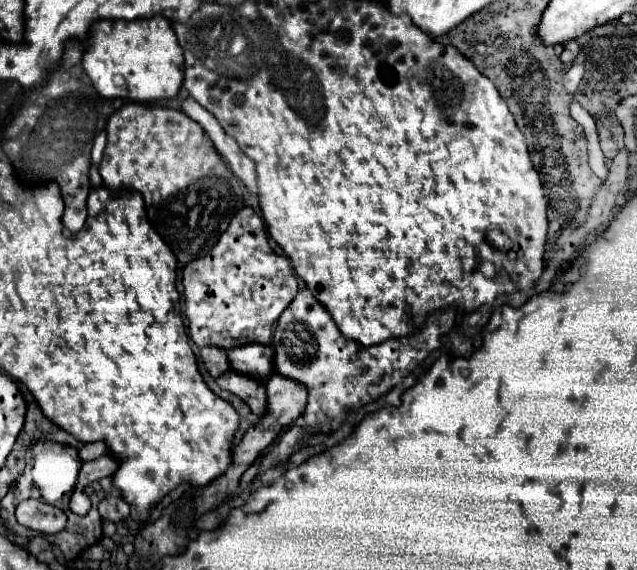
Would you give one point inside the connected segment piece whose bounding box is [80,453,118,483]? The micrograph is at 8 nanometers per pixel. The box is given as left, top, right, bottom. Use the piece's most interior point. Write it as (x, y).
(104, 466)

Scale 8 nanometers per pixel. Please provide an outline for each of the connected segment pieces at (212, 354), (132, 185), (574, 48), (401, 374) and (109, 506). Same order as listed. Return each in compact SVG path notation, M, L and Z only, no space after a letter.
M204 347L200 351L200 357L202 357L202 363L204 363L206 371L212 375L212 379L218 379L220 373L224 373L230 367L226 351L222 351L218 347Z
M126 103L108 119L106 133L108 145L100 161L104 185L112 191L132 189L144 197L152 227L178 257L180 267L210 253L220 233L244 207L246 189L216 153L204 129L178 109Z
M576 40L569 41L560 55L562 63L566 65L571 65L574 63L578 53L580 52L580 46Z
M302 287L292 305L288 305L288 309L276 321L272 337L274 371L286 379L306 385L308 403L302 413L306 425L320 433L332 433L348 419L350 413L376 401L392 387L402 383L406 375L420 367L424 359L437 350L436 347L441 345L441 336L452 329L456 310L450 308L442 314L441 332L436 321L438 317L432 313L426 319L426 335L416 333L412 337L388 339L380 345L364 347L358 341L346 339L332 321L330 313L320 305L320 301L316 301L312 291Z
M108 495L108 497L104 497L102 501L100 501L100 515L102 515L102 519L110 519L110 521L122 521L122 519L126 519L128 515L130 515L130 505L122 499L122 497L112 497L112 495Z

